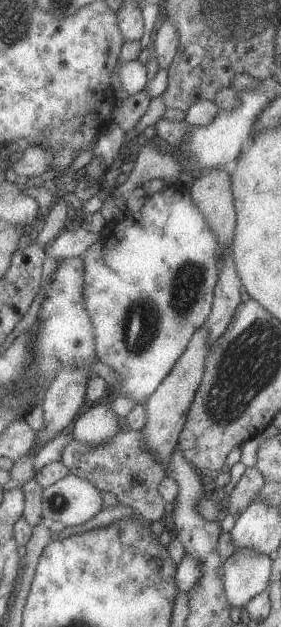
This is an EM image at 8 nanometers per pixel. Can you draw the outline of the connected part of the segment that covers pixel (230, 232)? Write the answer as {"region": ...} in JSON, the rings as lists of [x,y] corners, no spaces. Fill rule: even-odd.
{"region":[[[224,167],[206,169],[195,175],[195,182],[190,188],[191,195],[200,210],[205,214],[208,224],[216,233],[221,250],[219,260],[223,260],[225,248],[232,246],[237,223],[237,212],[231,174]]]}

